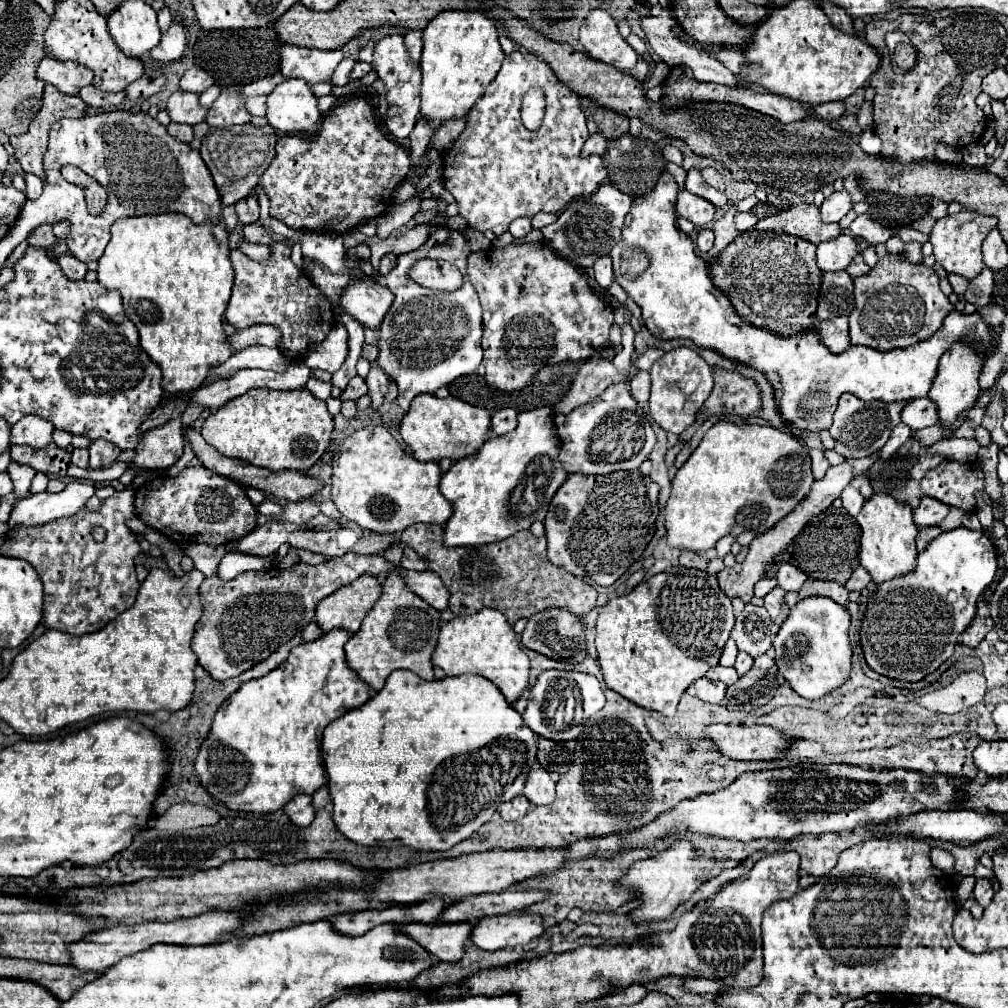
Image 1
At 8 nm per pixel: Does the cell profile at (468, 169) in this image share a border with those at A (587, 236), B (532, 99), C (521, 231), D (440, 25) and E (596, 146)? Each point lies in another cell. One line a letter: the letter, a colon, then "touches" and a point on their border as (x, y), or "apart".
A: touches (582, 196)
B: touches (543, 109)
C: touches (517, 218)
D: touches (487, 87)
E: touches (590, 154)

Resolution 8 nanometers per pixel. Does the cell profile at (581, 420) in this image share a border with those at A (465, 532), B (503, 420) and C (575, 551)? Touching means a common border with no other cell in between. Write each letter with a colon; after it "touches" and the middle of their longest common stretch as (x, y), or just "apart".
A: touches (560, 446)
B: apart
C: touches (602, 474)

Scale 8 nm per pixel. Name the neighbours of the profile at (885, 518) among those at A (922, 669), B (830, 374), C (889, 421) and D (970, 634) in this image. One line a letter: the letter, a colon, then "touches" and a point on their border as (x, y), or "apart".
A: touches (900, 576)
B: apart
C: apart
D: apart

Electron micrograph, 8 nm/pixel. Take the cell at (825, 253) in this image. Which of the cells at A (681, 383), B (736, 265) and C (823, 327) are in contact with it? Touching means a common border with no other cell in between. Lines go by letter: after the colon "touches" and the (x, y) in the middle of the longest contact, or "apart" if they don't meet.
A: apart
B: touches (816, 260)
C: apart

